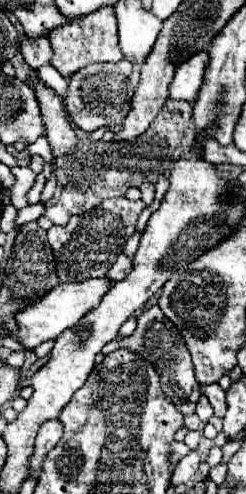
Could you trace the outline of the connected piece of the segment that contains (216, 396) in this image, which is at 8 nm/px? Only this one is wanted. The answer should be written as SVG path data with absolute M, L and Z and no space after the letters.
M208 384L208 386L202 388L202 392L208 396L208 400L210 400L212 408L214 408L214 414L222 418L224 412L226 412L226 400L224 400L226 392L220 388L220 384Z

